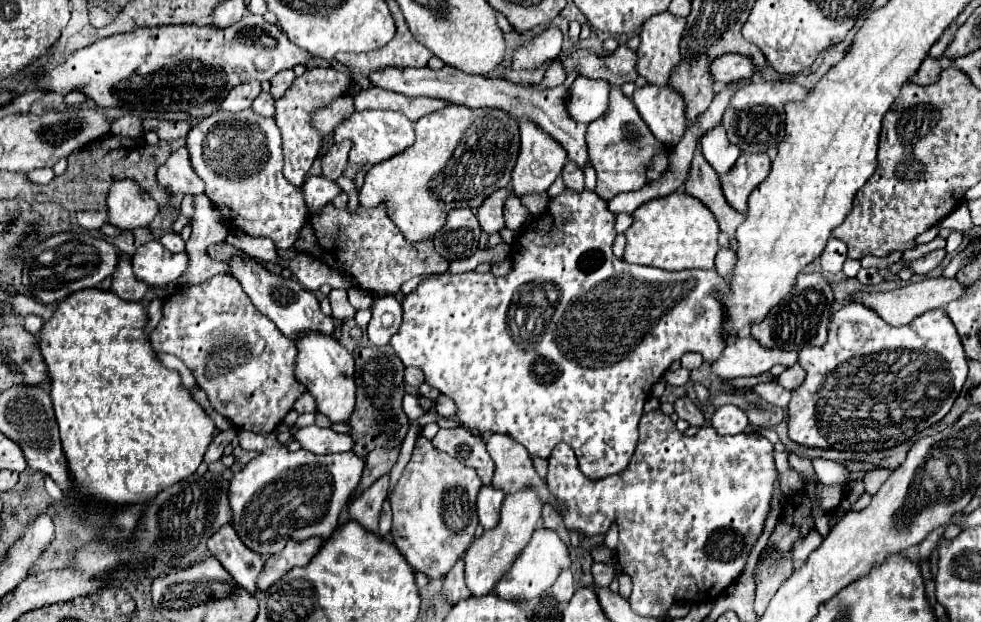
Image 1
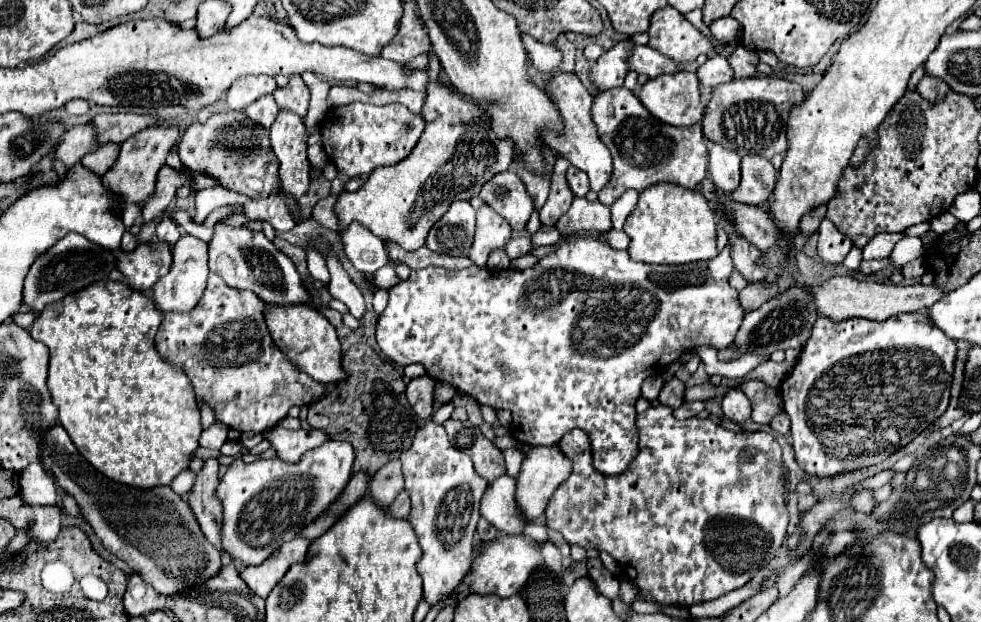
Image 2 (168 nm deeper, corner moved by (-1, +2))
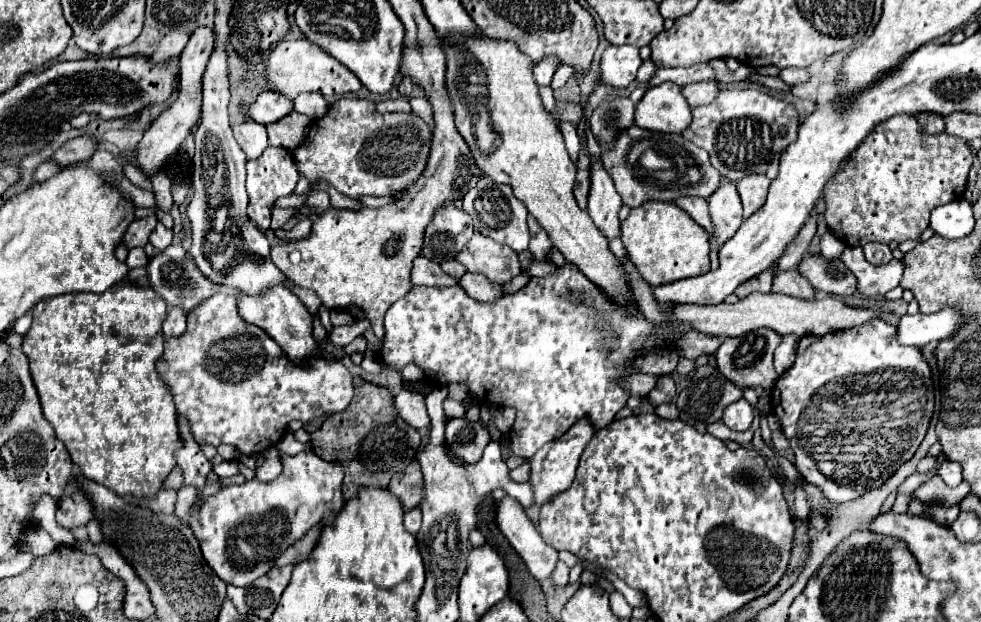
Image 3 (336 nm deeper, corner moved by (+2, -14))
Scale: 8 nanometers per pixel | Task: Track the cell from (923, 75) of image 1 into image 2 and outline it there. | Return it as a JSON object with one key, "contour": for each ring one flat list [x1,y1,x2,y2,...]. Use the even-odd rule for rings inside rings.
{"contour":[[923,76,921,82,917,84,917,92,921,96,927,96,929,102,939,102,947,90,949,90,947,82,943,82,941,78,935,78,935,76]]}

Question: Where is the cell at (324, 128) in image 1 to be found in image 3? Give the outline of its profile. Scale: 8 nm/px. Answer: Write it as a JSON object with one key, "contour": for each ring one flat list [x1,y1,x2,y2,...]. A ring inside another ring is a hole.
{"contour":[[300,112,288,114,284,120,268,124,268,140,272,146,294,150,304,142,304,136,310,132,312,120]]}

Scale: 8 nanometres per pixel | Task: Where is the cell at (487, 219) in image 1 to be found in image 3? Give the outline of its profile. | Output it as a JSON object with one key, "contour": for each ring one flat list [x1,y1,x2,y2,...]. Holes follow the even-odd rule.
{"contour":[[474,232,470,242,456,254,456,260,466,266,468,272,484,274,490,282,500,286,522,272,518,254,512,248,488,240,478,232]]}

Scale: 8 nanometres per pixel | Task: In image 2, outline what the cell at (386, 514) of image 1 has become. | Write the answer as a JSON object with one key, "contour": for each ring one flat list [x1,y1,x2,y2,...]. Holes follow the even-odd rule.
{"contour":[[403,490,403,492,397,494,397,498,393,500,393,504,387,508,387,514,389,514,391,518,407,518,409,508,411,508,409,496,407,496,407,492]]}

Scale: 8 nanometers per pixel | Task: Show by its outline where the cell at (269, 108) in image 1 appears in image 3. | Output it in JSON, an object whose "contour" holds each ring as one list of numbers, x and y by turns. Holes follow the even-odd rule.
{"contour":[[248,120,244,124,234,126,234,138,240,144,240,148,246,152,248,160,258,158,266,150,266,146,268,146,266,126,256,124,254,120]]}

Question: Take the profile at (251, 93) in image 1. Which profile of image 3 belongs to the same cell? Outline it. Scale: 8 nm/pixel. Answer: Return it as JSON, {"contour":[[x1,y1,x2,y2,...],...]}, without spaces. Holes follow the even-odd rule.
{"contour":[[262,92,252,104,242,106,242,110,260,124,272,124,284,116,288,116,294,110,292,100,288,100,284,94,280,92]]}

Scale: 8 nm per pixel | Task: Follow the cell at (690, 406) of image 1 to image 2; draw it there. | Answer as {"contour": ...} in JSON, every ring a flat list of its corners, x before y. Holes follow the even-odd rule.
{"contour":[[673,378,663,386,659,394,659,402,671,408,679,408,683,404,683,394,685,394,685,384,679,378]]}

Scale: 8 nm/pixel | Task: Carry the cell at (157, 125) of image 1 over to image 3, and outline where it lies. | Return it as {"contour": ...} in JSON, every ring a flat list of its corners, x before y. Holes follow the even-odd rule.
{"contour":[[80,136,80,138,68,140,62,148,58,148,54,156,50,156,50,162,56,162,58,166,68,166,80,160,88,160,94,152,96,152,96,140,88,136]]}

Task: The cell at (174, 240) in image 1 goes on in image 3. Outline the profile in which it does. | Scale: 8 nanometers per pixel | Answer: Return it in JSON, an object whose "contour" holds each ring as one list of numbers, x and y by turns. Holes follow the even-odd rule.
{"contour":[[162,222,156,224,154,232,150,234,150,244,156,248,156,250,164,250,172,244,172,230,168,230]]}

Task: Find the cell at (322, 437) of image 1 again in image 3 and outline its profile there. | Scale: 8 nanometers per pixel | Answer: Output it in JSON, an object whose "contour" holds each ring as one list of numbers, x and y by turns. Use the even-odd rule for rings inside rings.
{"contour":[[268,448,268,452,264,452,266,460,262,466,256,468,254,478,260,482,272,482,278,474,280,474,280,458,278,458,278,448]]}

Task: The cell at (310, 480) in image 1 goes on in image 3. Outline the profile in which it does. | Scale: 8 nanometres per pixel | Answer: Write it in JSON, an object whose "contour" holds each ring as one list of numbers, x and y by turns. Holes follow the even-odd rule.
{"contour":[[300,452,296,456,284,454,284,470,272,482,246,480,240,486,228,486,218,490,214,496,208,496,200,502,200,510,188,518,188,526,194,532,202,556,214,574,226,584,248,586,256,578,264,576,274,560,296,540,300,540,312,526,320,524,322,514,326,510,340,510,344,506,344,498,340,492,342,486,342,468,336,462,324,462,314,452]]}

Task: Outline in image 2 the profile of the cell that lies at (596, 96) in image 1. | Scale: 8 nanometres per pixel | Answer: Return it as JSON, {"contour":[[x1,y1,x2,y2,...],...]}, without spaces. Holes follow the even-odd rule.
{"contour":[[623,40,623,42,615,44,589,70,589,80,597,92,605,92,605,90,611,90,611,88,617,88,623,84,623,80,627,76,625,56,629,56,631,44,633,44,631,40]]}

